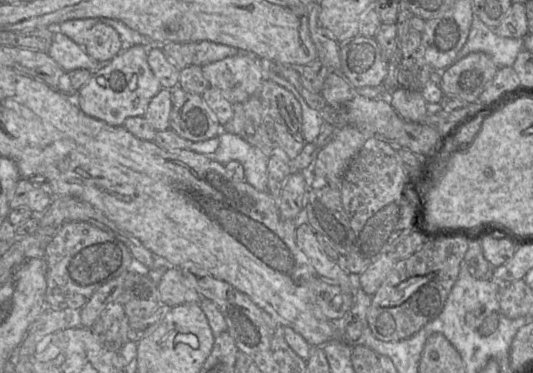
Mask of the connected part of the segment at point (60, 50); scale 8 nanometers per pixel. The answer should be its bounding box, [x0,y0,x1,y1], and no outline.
[47,31,109,74]

